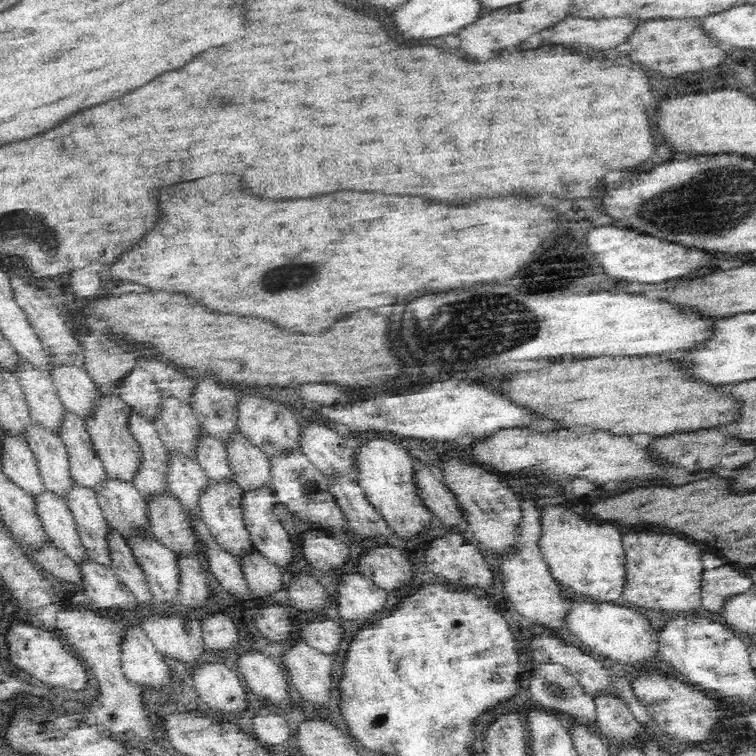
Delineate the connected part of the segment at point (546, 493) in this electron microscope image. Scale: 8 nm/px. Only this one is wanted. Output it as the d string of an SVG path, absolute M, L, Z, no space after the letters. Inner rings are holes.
M554 487L539 489L535 503L542 510L542 536L539 551L548 563L552 576L576 594L590 598L594 603L610 603L625 606L623 594L627 581L626 549L623 534L616 527L608 524L596 524L587 521L562 504L562 492Z

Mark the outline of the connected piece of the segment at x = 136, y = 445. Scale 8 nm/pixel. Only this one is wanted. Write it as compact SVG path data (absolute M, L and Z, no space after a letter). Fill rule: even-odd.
M102 397L102 406L87 424L87 431L90 433L100 460L106 467L109 479L119 484L134 486L142 462L144 462L144 451L143 445L136 440L129 425L132 410L121 398Z

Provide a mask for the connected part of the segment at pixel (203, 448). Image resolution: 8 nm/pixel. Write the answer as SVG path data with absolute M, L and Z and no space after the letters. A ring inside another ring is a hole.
M204 432L199 450L197 461L206 471L213 485L232 486L236 484L234 471L228 460L229 454L224 444Z

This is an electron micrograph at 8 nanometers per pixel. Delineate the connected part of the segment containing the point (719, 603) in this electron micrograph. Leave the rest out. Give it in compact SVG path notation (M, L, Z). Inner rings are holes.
M703 552L703 563L703 610L712 619L722 618L727 602L752 592L754 583L746 573L716 554Z

